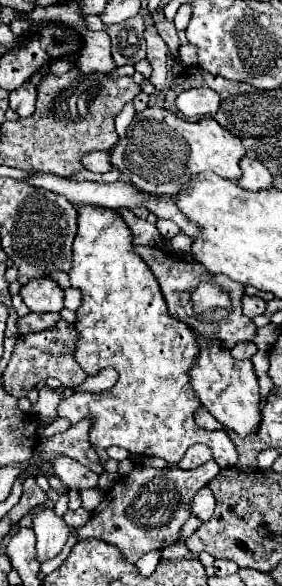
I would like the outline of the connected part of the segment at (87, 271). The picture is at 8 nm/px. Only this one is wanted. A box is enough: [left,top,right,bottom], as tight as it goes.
[58,205,238,467]

